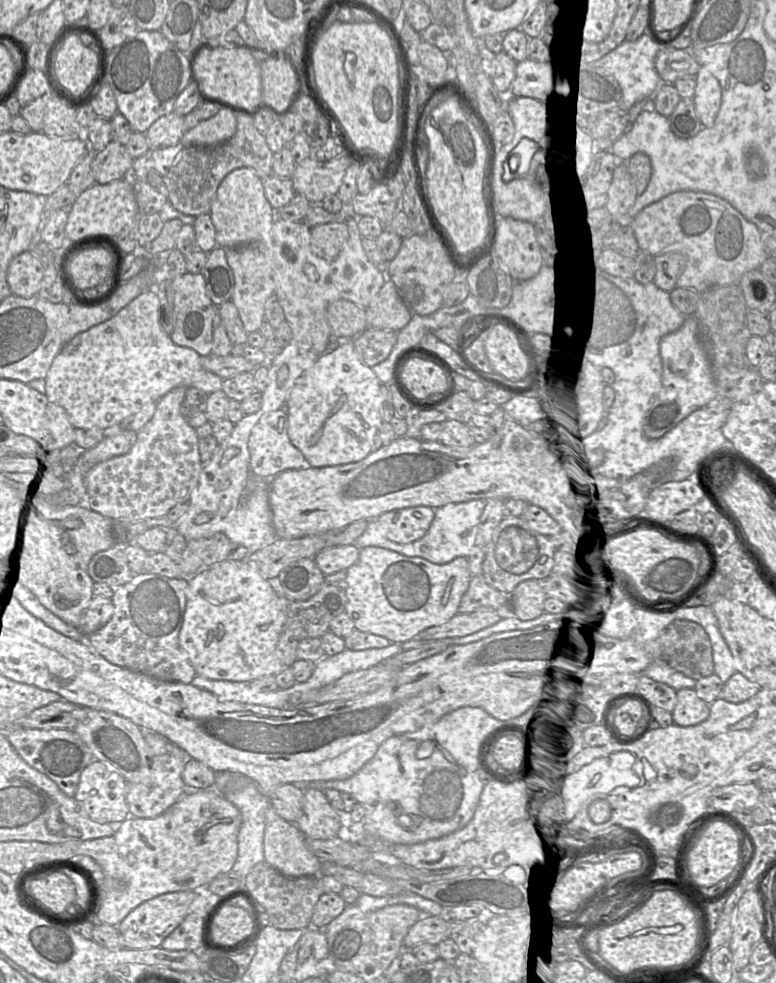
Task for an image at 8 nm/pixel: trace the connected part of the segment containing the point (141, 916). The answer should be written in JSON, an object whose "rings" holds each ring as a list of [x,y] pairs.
{"rings":[[[197,887],[161,894],[144,901],[117,925],[122,936],[122,946],[133,949],[161,947],[163,940],[181,924],[189,913],[205,914],[203,921],[206,921],[223,898],[211,893],[208,887]]]}

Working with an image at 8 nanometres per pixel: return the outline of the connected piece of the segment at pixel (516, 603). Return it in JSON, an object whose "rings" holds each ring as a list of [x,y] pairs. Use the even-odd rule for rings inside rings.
{"rings":[[[525,581],[516,586],[508,595],[514,618],[520,621],[529,621],[543,613],[546,595],[541,586],[542,581]]]}

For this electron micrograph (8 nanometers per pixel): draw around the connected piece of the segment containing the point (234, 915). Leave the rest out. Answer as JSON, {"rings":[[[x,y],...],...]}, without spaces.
{"rings":[[[234,904],[223,906],[211,926],[211,937],[221,947],[237,947],[250,940],[256,932],[253,916]]]}

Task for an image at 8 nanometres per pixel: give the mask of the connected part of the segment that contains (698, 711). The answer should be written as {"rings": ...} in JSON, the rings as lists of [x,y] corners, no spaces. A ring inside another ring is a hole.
{"rings":[[[680,689],[676,691],[676,705],[671,716],[675,725],[694,726],[708,718],[709,704],[702,701],[694,689]]]}

